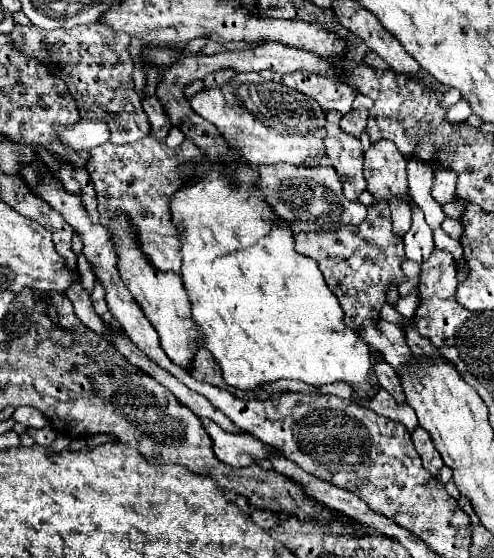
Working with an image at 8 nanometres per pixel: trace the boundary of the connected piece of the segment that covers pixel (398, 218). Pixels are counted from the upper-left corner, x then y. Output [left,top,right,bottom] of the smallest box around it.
[388,198,412,236]

